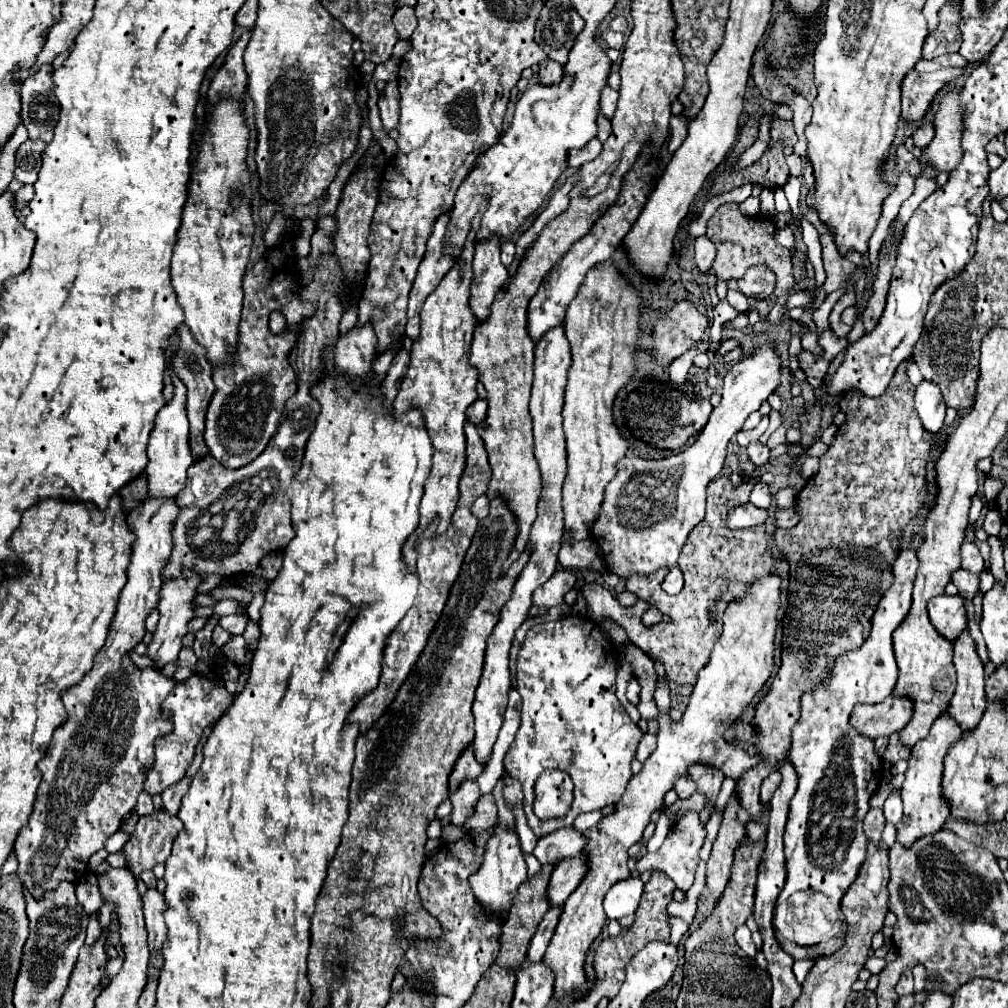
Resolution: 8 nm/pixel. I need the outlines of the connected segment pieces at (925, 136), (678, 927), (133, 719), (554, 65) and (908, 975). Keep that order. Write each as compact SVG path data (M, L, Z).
M920 125L914 133L912 133L912 141L916 147L924 149L930 141L934 139L934 127L932 125Z
M670 917L670 939L672 939L672 943L680 943L680 939L682 939L682 935L688 931L688 923L686 921L682 921L680 917Z
M148 497L138 509L128 513L128 527L134 533L132 557L126 569L126 585L120 593L114 621L108 631L108 639L100 653L94 659L92 669L84 679L62 693L62 703L68 711L68 719L54 731L54 739L46 751L46 757L38 763L42 773L42 783L38 787L38 797L28 825L20 831L14 853L18 859L16 875L22 881L22 887L36 899L46 891L54 891L60 881L78 883L82 873L88 869L88 859L100 851L110 835L114 835L124 817L134 809L136 799L144 787L144 767L152 767L154 743L156 739L172 731L172 723L164 719L160 705L176 685L174 679L164 679L158 669L140 669L132 663L130 653L142 641L146 627L144 621L152 609L158 607L160 587L162 587L162 569L170 559L174 541L172 541L172 521L178 515L174 499L152 499Z
M546 59L544 63L538 65L538 77L542 85L554 85L562 81L562 65L554 59Z
M904 971L904 975L900 977L898 985L896 985L896 993L902 997L902 995L912 995L914 993L914 979L912 979L912 971Z

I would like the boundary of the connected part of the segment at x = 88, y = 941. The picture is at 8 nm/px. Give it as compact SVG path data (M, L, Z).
M97 912L94 914L91 914L89 916L89 923L86 930L86 939L85 939L85 945L87 947L92 947L94 943L98 940L98 937L100 937L102 929L98 922L98 916Z

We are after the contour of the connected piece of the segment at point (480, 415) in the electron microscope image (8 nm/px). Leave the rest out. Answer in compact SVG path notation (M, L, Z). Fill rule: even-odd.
M478 399L468 407L468 421L478 425L484 421L484 417L486 417L486 399Z

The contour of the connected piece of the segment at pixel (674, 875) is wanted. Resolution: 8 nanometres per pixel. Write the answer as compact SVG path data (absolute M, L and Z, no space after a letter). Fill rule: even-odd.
M686 811L686 813L672 825L672 829L670 829L670 833L666 835L664 843L660 845L660 849L654 851L654 853L642 855L642 857L636 861L636 869L638 869L640 873L642 873L642 871L662 871L664 875L668 875L668 877L676 883L676 887L678 887L680 891L686 891L686 889L690 889L690 885L694 883L694 871L696 871L696 865L698 865L698 861L700 861L698 851L700 851L704 839L706 839L706 829L704 829L704 825L700 823L698 813L696 813L696 811Z

